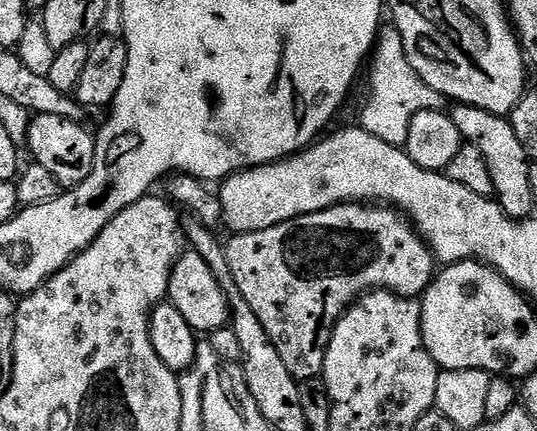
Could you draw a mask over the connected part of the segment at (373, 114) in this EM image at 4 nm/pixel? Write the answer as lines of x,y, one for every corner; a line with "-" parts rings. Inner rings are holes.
391,22
380,29
379,43
372,53
368,68
369,97
365,100
365,109
359,120
360,127
365,128
367,134
375,134
375,138
383,138
383,142
396,148
402,147
407,142
407,130
415,114
423,110
439,112
446,107
445,97
431,90
431,86
427,86
427,82
423,82
419,74
415,74
415,66
411,66
407,50
403,46
403,38

